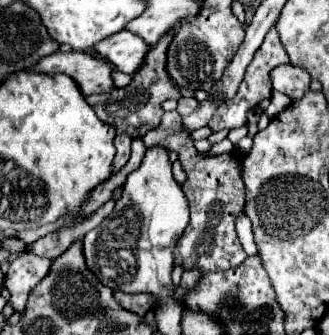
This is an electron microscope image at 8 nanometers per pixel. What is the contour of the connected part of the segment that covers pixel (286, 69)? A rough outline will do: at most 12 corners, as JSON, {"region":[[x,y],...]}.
{"region":[[275,66],[271,88],[299,100],[309,90],[309,72]]}

